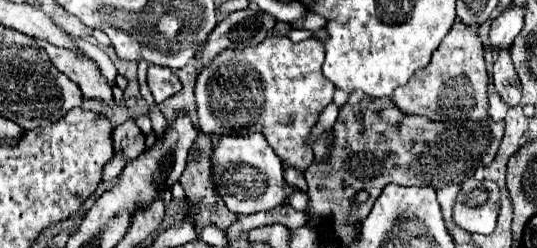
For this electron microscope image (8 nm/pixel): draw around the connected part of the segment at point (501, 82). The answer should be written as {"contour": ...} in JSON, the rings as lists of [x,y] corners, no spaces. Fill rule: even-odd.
{"contour":[[[499,52],[495,66],[493,66],[493,86],[495,92],[501,96],[501,100],[509,106],[517,106],[521,100],[521,84],[519,76],[513,68],[511,54],[509,52]]]}

